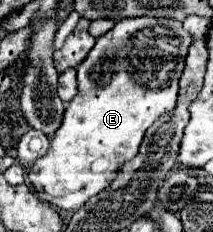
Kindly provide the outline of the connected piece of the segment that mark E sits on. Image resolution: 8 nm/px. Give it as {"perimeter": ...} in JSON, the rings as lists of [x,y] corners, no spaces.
{"perimeter":[[[132,17],[118,21],[108,33],[96,39],[90,55],[78,65],[78,93],[68,103],[60,129],[50,141],[50,149],[40,157],[30,173],[28,181],[32,183],[38,197],[56,205],[58,209],[76,211],[90,197],[106,189],[114,179],[120,167],[134,159],[146,129],[168,111],[174,111],[178,97],[178,79],[184,69],[184,57],[192,43],[192,35],[182,29],[182,23],[176,19],[158,19],[158,17]]]}

